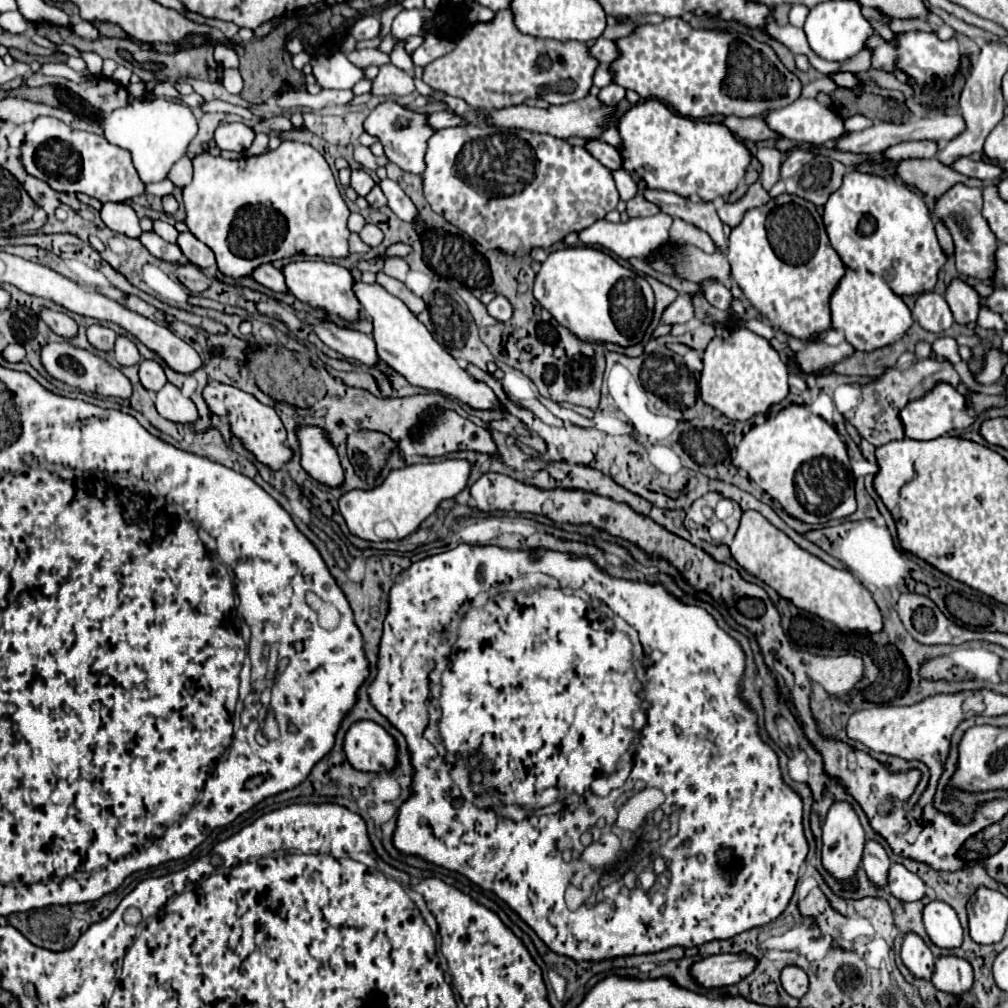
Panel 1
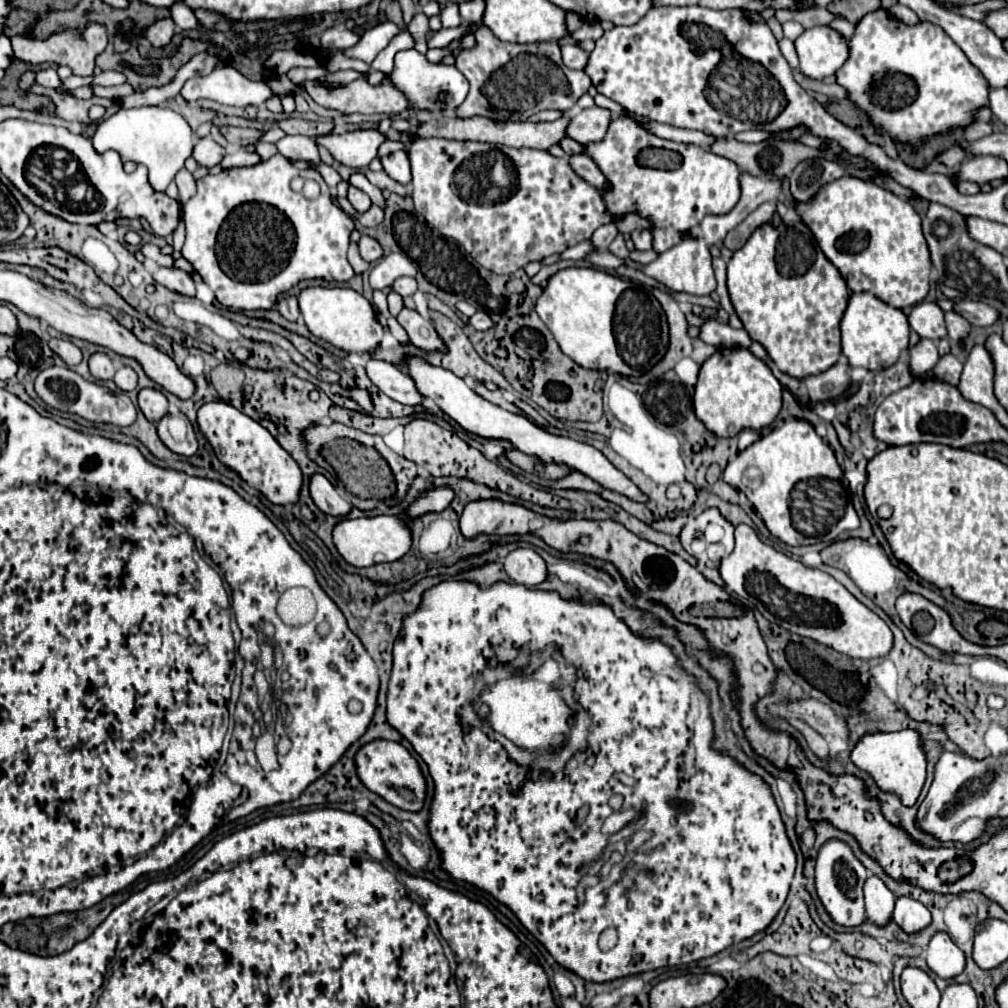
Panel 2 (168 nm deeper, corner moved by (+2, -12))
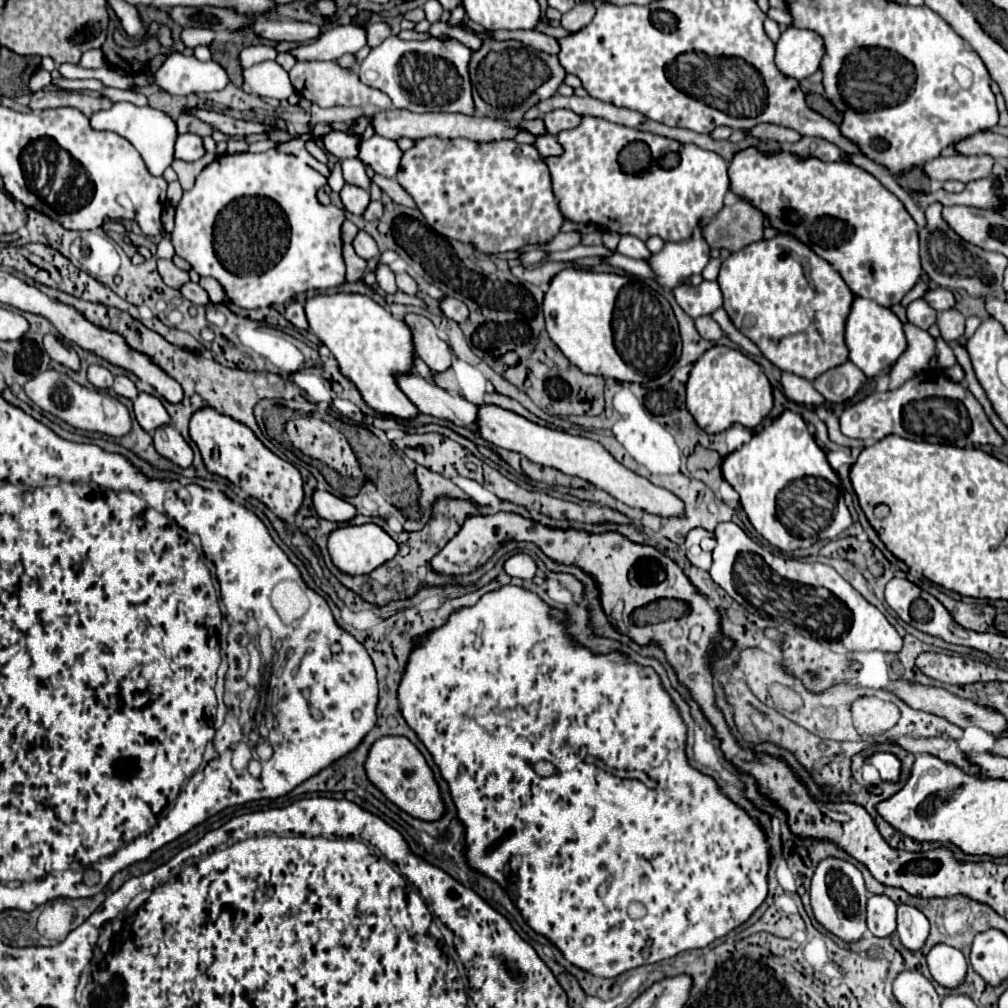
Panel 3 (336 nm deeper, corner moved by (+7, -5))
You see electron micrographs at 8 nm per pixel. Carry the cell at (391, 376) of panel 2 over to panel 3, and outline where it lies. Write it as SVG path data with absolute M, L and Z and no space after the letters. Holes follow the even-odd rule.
M397 374L397 386L401 386L401 392L417 406L419 412L445 418L457 426L475 430L477 406L459 394L453 396L419 374Z

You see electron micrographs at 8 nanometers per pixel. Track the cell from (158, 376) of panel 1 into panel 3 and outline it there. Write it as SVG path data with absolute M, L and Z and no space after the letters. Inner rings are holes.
M147 392L137 394L137 398L133 400L133 412L135 412L135 418L141 424L141 428L149 434L155 428L169 422L169 414L167 414L163 402L157 396L147 394Z

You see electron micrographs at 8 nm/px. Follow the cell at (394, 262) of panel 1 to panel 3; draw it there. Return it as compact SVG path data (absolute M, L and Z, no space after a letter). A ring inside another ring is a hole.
M399 272L399 274L397 274L397 286L399 286L399 290L403 290L405 294L417 294L417 292L419 292L417 282L415 282L409 274L405 274L405 272Z

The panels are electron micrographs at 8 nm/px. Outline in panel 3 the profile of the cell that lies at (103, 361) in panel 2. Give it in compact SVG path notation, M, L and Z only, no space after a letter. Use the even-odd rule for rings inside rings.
M91 364L91 366L89 366L87 378L89 378L89 382L91 382L95 388L99 388L99 390L105 390L105 388L109 388L109 386L113 384L113 374L111 374L107 368L99 366L99 364Z

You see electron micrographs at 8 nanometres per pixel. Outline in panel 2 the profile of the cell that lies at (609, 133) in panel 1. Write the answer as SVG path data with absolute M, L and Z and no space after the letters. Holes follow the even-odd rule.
M592 107L584 109L578 115L570 117L570 123L566 127L566 137L572 137L574 141L586 145L588 141L602 141L606 135L606 125L610 125L610 111Z

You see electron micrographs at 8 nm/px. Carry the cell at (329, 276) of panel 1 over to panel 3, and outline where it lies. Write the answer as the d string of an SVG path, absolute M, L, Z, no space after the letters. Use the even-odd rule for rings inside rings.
M355 292L317 294L307 298L303 306L311 332L335 354L341 372L359 388L363 400L373 410L401 420L409 420L419 414L393 380L395 372L409 370L413 356L411 330L403 320L393 318L369 296Z

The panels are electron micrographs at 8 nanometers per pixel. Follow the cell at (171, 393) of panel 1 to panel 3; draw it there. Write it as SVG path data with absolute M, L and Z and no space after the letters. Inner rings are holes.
M169 424L169 426L159 426L155 432L153 432L153 440L155 440L155 450L169 458L171 462L179 464L181 468L187 468L191 466L193 462L193 450L191 446L183 440L183 436L179 434L179 430Z

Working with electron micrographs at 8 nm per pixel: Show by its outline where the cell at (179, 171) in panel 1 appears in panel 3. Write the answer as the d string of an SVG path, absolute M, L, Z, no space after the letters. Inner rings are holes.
M207 154L205 158L197 160L197 162L183 162L183 160L175 160L171 168L177 172L177 178L179 178L181 188L183 188L183 190L191 190L191 188L193 188L193 184L195 184L195 178L199 176L199 172L201 172L209 162L213 162L213 160L215 160L215 156L211 156L211 154Z

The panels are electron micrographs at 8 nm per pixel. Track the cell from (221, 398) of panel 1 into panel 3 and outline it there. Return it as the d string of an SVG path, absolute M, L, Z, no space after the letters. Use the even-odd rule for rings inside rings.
M205 406L191 416L189 434L199 446L209 472L229 478L233 484L241 486L247 494L271 508L281 520L287 520L299 510L303 502L303 480L299 470L291 462L275 456L253 434L253 430L249 430L249 426L229 418L227 414L217 414L217 410L213 410L211 406Z

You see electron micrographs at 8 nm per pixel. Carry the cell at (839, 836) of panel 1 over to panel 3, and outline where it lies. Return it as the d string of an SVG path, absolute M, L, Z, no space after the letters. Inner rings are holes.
M823 858L813 874L811 880L811 906L813 914L819 924L823 924L829 932L843 938L845 942L859 940L867 926L865 926L865 904L867 904L867 888L863 882L863 874L851 862L841 858Z

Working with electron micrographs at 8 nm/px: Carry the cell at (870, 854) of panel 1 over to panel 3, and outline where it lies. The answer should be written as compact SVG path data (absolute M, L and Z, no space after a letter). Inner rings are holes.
M871 894L867 900L867 926L873 936L891 936L895 932L895 902L885 894Z

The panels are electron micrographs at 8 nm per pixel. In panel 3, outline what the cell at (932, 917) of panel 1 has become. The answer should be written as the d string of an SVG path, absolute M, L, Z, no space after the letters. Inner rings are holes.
M937 944L929 950L927 966L935 982L945 988L957 988L967 974L967 962L963 952L945 944Z

